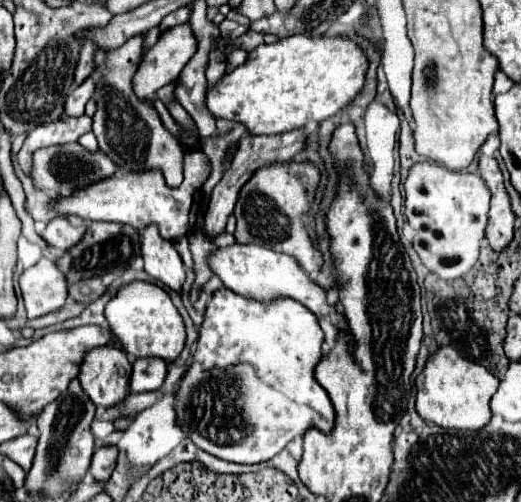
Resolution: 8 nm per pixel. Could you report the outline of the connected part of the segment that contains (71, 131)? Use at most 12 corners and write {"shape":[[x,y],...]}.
{"shape":[[89,116],[37,126],[17,154],[29,176],[35,150],[77,142],[91,132]]}

